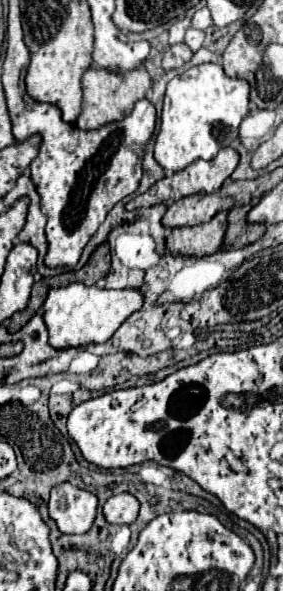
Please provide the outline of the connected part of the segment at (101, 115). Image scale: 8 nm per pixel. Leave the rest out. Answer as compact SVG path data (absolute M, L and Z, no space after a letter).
M139 67L135 71L127 71L123 75L115 75L115 73L99 71L99 69L89 69L82 77L83 111L77 117L75 125L83 131L89 131L89 129L99 129L107 123L125 119L133 111L135 101L139 101L147 95L147 91L151 89L151 83L153 81L143 67Z

